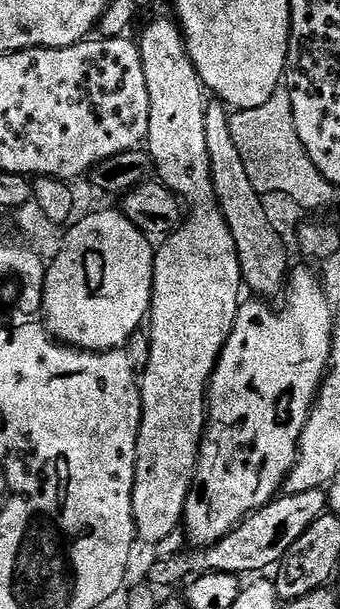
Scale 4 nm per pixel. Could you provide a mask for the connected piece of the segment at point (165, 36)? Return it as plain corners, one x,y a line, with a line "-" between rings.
173,18
152,20
147,25
142,39
140,38
140,50
150,102
148,133
144,147
153,163
157,182
163,183
179,200
188,204
188,210
178,230
165,236
161,240
162,247
160,243
154,252
154,280
150,291
148,316
150,356
146,366
140,371
142,420
136,445
132,513
137,538
141,542
143,539
150,545
156,545
164,541
168,533
179,530
182,523
184,505
198,464
198,448
202,446
202,432
206,430
210,374
214,372
220,353
232,333
232,325
236,321
240,306
238,294
244,291
244,284
236,253
236,241
232,241
232,233
224,221
217,199
214,198
208,147
204,141
204,88
202,79
196,73
186,51
181,27

